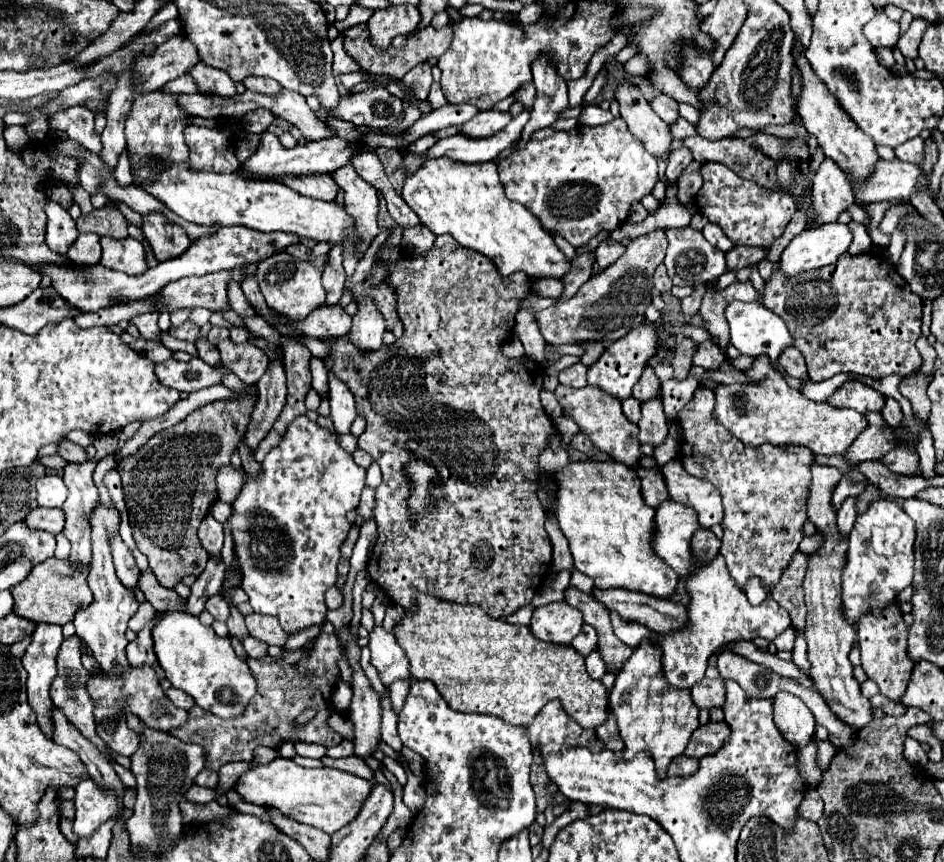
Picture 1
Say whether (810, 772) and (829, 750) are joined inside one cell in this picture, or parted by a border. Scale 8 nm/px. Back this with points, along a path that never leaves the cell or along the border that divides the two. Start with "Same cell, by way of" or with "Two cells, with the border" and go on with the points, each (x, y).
Two cells, with the border (817, 740), (816, 742), (818, 745), (818, 751), (816, 754), (816, 760), (817, 765), (819, 766), (819, 769), (822, 772)

